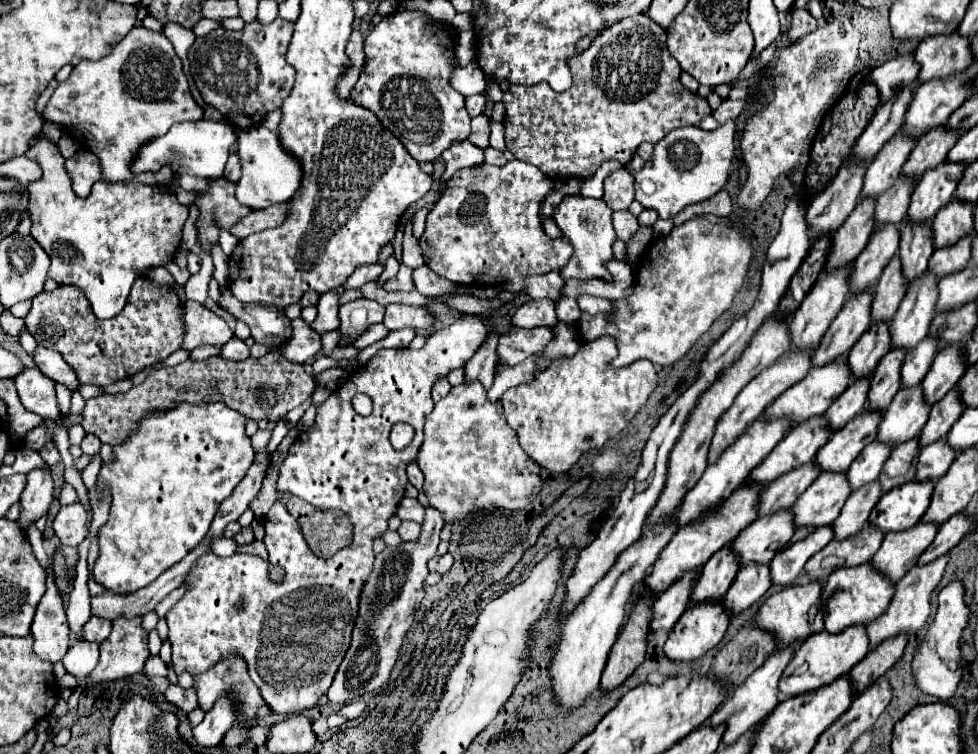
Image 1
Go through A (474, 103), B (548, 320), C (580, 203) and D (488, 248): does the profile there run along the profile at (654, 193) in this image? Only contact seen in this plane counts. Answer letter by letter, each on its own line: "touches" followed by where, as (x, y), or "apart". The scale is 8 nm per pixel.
A: apart
B: apart
C: apart
D: apart

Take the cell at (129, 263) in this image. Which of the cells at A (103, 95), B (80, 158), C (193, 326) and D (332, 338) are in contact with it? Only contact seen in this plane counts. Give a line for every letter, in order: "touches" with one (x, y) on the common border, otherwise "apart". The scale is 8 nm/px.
A: touches (117, 181)
B: touches (71, 184)
C: apart
D: apart

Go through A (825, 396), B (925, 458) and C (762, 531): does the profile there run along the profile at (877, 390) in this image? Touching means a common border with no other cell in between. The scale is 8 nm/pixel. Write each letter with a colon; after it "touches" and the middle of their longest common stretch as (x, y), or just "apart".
A: apart
B: apart
C: apart

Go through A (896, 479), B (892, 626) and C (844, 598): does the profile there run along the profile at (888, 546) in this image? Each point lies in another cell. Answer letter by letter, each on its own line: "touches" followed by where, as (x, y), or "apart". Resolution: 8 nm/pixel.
A: apart
B: touches (907, 572)
C: touches (881, 572)

